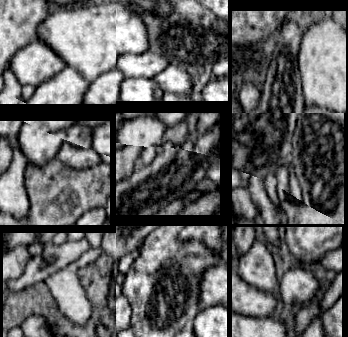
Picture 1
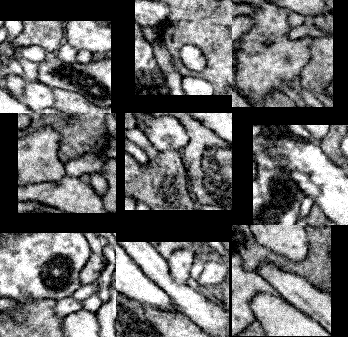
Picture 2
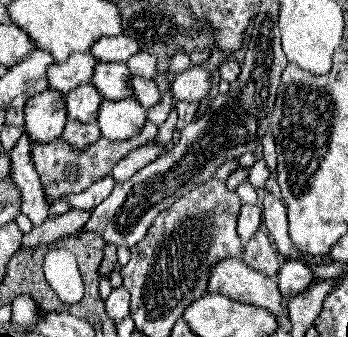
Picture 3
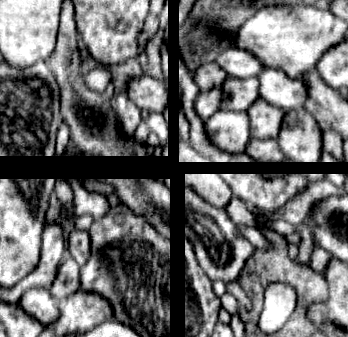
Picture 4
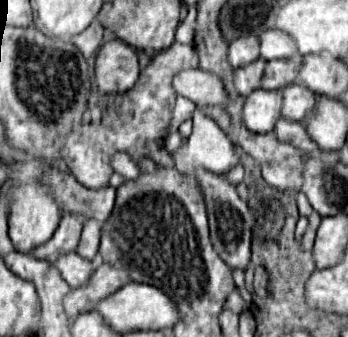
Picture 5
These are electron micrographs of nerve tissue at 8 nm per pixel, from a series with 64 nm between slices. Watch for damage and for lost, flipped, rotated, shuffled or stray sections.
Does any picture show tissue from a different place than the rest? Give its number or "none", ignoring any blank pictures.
2

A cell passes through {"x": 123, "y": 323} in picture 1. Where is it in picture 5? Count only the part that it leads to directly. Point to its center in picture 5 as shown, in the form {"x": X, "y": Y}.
{"x": 230, "y": 323}

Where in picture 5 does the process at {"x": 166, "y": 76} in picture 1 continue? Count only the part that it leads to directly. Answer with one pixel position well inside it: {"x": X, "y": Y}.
{"x": 246, "y": 50}

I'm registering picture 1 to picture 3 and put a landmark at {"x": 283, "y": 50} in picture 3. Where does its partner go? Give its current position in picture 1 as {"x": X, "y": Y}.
{"x": 302, "y": 80}

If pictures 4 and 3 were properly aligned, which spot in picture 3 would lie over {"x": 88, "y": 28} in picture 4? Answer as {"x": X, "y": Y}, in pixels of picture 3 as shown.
{"x": 245, "y": 24}

